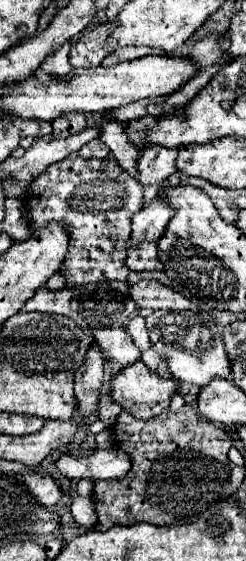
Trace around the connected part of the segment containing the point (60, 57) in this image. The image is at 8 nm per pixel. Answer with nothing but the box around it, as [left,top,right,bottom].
[40,46,72,76]

